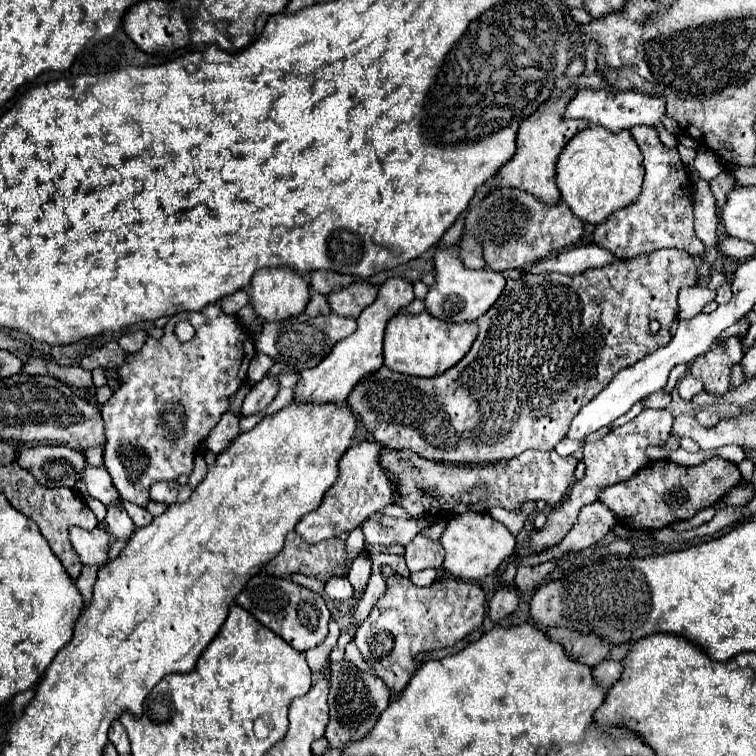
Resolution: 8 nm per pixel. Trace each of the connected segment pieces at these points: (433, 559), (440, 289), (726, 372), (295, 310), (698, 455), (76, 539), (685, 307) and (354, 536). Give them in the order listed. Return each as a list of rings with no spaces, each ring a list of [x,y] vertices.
[[[417,534],[413,538],[413,542],[409,542],[405,546],[403,558],[405,558],[407,568],[411,572],[419,572],[419,570],[425,570],[425,568],[439,568],[441,560],[443,560],[443,552],[441,552],[439,544]]]
[[[457,246],[439,248],[435,254],[435,284],[429,288],[425,298],[425,308],[435,318],[449,322],[467,322],[477,320],[481,314],[495,304],[499,294],[505,288],[505,278],[493,270],[471,270],[457,260]]]
[[[727,338],[725,354],[703,354],[693,360],[689,370],[705,384],[705,390],[715,396],[715,392],[727,392],[731,388],[731,370],[741,358],[743,352],[739,338]]]
[[[265,268],[265,270],[255,272],[251,280],[249,296],[251,296],[251,306],[259,320],[279,322],[291,316],[299,316],[305,310],[309,302],[309,284],[303,276],[299,276],[297,272],[289,268]]]
[[[679,448],[679,450],[669,454],[669,462],[681,464],[681,466],[697,466],[697,464],[701,464],[701,462],[713,458],[713,456],[715,456],[715,450],[699,450],[695,454],[689,454],[683,448]]]
[[[71,528],[71,544],[79,554],[83,564],[101,566],[107,562],[109,550],[109,534],[103,528],[95,528],[93,532],[83,528]]]
[[[691,286],[691,288],[683,288],[681,296],[679,296],[679,304],[681,304],[681,312],[677,314],[679,322],[691,320],[693,316],[701,314],[703,306],[709,304],[711,300],[715,300],[717,290],[711,290],[709,286]]]
[[[355,528],[353,532],[349,532],[349,538],[345,540],[345,548],[347,548],[347,564],[359,556],[359,552],[363,552],[365,542],[361,536],[361,528]]]

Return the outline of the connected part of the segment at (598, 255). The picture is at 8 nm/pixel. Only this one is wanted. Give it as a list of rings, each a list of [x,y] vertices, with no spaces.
[[[589,244],[589,246],[579,246],[579,248],[569,248],[563,250],[555,256],[549,256],[547,260],[543,258],[535,266],[531,266],[531,272],[541,274],[541,272],[561,272],[561,274],[579,274],[589,268],[601,268],[617,262],[619,258],[611,254],[609,250]]]

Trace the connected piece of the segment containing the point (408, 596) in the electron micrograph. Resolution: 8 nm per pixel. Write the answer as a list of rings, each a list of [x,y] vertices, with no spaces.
[[[395,574],[393,578],[387,580],[387,592],[377,600],[371,614],[357,628],[355,644],[363,660],[375,670],[375,676],[381,678],[393,694],[401,694],[417,670],[415,662],[417,654],[451,648],[459,644],[469,632],[481,628],[483,620],[485,620],[485,592],[477,584],[463,580],[437,580],[427,588],[419,588],[409,578]]]

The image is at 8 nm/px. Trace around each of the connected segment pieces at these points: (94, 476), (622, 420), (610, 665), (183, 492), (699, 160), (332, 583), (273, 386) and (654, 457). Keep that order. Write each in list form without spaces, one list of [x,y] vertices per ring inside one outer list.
[[[87,466],[85,472],[83,472],[83,478],[85,478],[85,484],[87,484],[89,496],[97,498],[103,506],[111,506],[111,504],[121,506],[119,492],[113,488],[111,476],[105,472],[105,468]]]
[[[637,402],[629,412],[625,412],[623,416],[619,416],[615,422],[613,422],[613,428],[617,428],[617,426],[623,426],[623,424],[627,424],[629,420],[633,420],[637,414],[640,414],[643,411],[643,402]]]
[[[603,660],[601,664],[597,664],[597,668],[593,668],[595,680],[605,688],[613,686],[621,678],[621,674],[623,674],[623,662],[621,660]]]
[[[155,482],[151,486],[151,500],[173,504],[173,502],[185,502],[191,494],[189,486],[181,486],[177,482]]]
[[[707,148],[697,150],[697,158],[695,158],[693,166],[699,172],[699,176],[707,182],[711,182],[713,178],[717,178],[723,172],[723,164],[717,160],[717,156],[713,156],[713,152],[707,152]]]
[[[335,576],[335,578],[327,580],[325,594],[329,594],[329,598],[333,598],[337,602],[343,602],[353,596],[353,586],[345,576]]]
[[[265,376],[261,382],[253,384],[251,392],[247,394],[241,414],[243,416],[255,416],[263,412],[275,398],[277,394],[277,376]]]
[[[661,442],[661,444],[655,444],[655,446],[649,446],[649,448],[647,448],[647,458],[649,458],[651,462],[665,460],[665,458],[667,458],[667,442]]]

